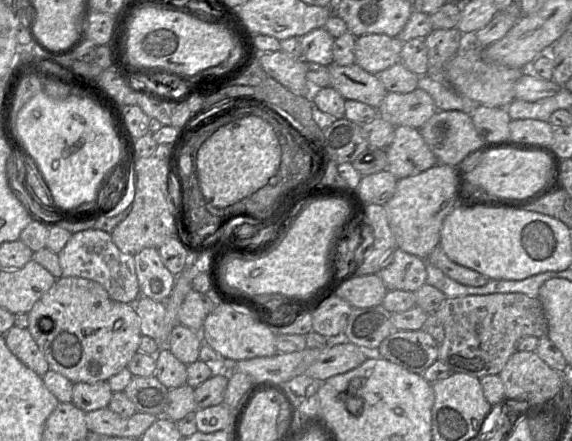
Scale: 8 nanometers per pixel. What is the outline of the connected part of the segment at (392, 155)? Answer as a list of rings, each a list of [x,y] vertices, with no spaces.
[[[396,126],[394,139],[386,148],[387,168],[398,180],[414,176],[438,164],[419,129]]]

